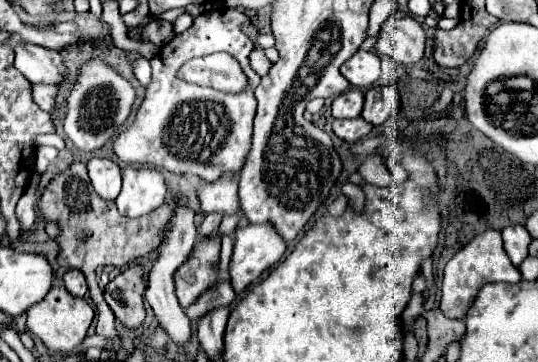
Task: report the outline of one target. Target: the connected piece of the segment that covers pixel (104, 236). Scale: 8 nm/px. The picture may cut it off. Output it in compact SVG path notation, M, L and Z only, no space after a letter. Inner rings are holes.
M75 162L47 184L47 188L43 190L37 202L37 208L45 224L55 222L59 226L59 236L53 238L59 246L57 264L61 268L79 268L85 274L91 300L99 318L95 332L103 336L109 344L113 344L119 338L117 328L115 328L115 316L104 300L103 290L98 286L96 270L99 266L123 268L135 262L137 258L143 258L149 252L153 252L159 246L159 232L165 228L165 224L173 216L173 204L167 202L143 218L133 218L133 220L125 218L117 212L117 206L113 200L101 200L97 196L97 192L93 190L89 182L85 164ZM81 230L87 232L89 242L77 242L75 236Z

